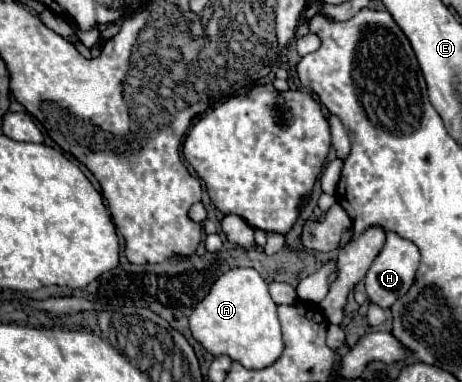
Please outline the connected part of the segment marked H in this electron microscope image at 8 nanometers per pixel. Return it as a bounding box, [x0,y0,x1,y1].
[363,231,419,309]

